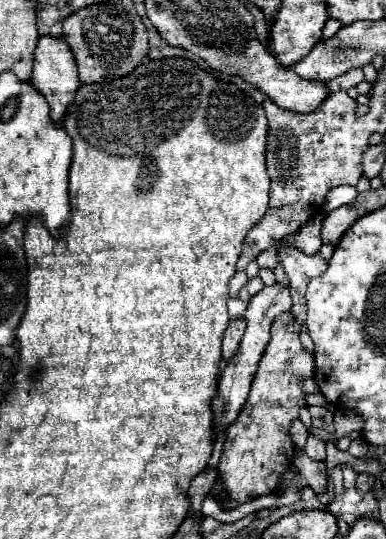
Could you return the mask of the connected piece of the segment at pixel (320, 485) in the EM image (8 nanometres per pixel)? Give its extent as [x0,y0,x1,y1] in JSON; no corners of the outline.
[294,451,328,493]

